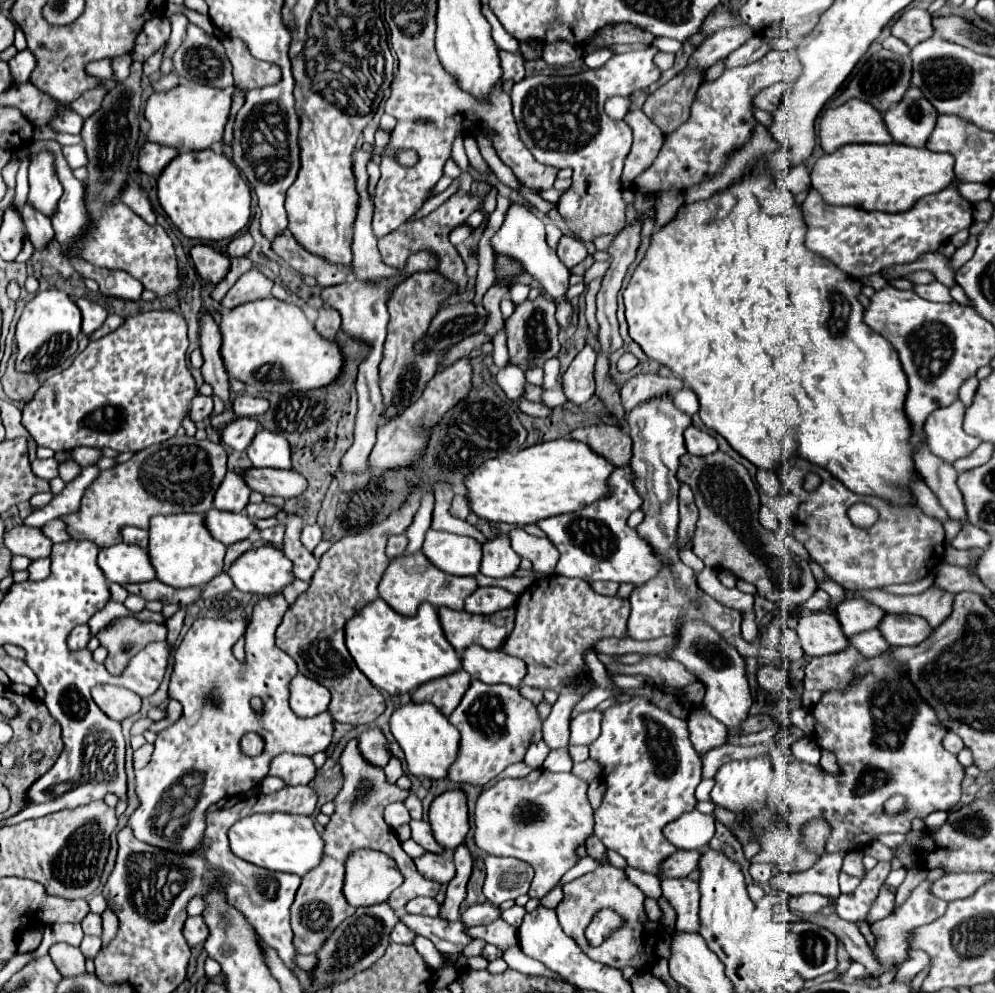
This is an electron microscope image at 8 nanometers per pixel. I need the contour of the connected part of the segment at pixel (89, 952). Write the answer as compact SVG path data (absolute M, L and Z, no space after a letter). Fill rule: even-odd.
M84 936L82 944L80 944L80 950L82 950L82 954L86 958L94 958L96 952L100 952L100 944L102 944L100 938L96 938L96 936Z

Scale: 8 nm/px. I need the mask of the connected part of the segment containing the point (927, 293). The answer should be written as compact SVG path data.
M936 280L930 284L914 286L914 292L921 298L929 301L944 303L953 302L950 296L950 290Z

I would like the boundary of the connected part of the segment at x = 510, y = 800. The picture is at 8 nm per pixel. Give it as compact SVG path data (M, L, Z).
M534 770L526 778L504 778L478 796L474 816L474 842L486 854L512 856L528 862L534 868L534 880L528 894L530 898L544 898L558 884L564 872L578 862L576 846L584 844L584 840L594 830L594 818L590 802L586 798L586 790L588 784L574 774L554 774L548 770Z

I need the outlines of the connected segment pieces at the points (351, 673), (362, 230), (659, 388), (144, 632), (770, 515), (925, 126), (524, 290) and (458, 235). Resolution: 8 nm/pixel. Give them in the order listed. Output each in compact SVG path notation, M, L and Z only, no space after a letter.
M416 486L412 496L404 502L404 508L392 512L392 516L380 522L374 530L336 540L334 546L322 554L310 588L296 600L296 604L288 608L282 624L278 626L276 644L296 660L300 674L330 690L332 702L328 710L338 722L368 726L384 712L382 694L372 688L368 680L364 680L364 674L354 666L352 656L348 656L348 648L344 644L344 624L356 612L360 612L364 604L370 604L378 598L378 582L390 564L390 558L384 552L386 540L392 534L406 532L420 506L420 496L420 486Z
M362 150L352 152L352 172L356 176L356 192L358 192L358 214L354 220L354 242L352 242L352 266L354 276L360 280L376 280L396 276L396 268L386 266L380 260L380 252L376 248L376 236L372 232L372 212L374 202L368 192L368 174L366 162L362 158Z
M636 374L632 378L628 378L622 386L622 402L626 412L630 412L634 406L638 406L640 402L654 398L654 396L662 396L664 392L676 392L680 390L684 384L680 378L676 376L660 376L660 374Z
M124 616L110 622L96 634L102 646L108 648L104 666L110 674L122 674L130 658L154 640L166 640L166 626L156 622L142 622L134 616Z
M762 506L762 508L760 508L760 522L762 522L762 526L764 526L764 528L768 528L768 530L772 530L772 532L776 532L776 530L778 530L776 514L774 514L768 506Z
M902 98L898 104L894 104L886 114L884 122L898 144L906 146L926 146L934 124L936 124L938 112L932 108L932 104L924 98L912 100L912 98Z
M514 284L510 288L510 298L512 298L514 304L522 304L526 300L528 292L530 292L530 286L526 286L526 284Z
M461 224L454 228L449 234L449 240L454 245L457 246L458 244L462 243L462 241L470 235L471 228L468 228L466 224Z

